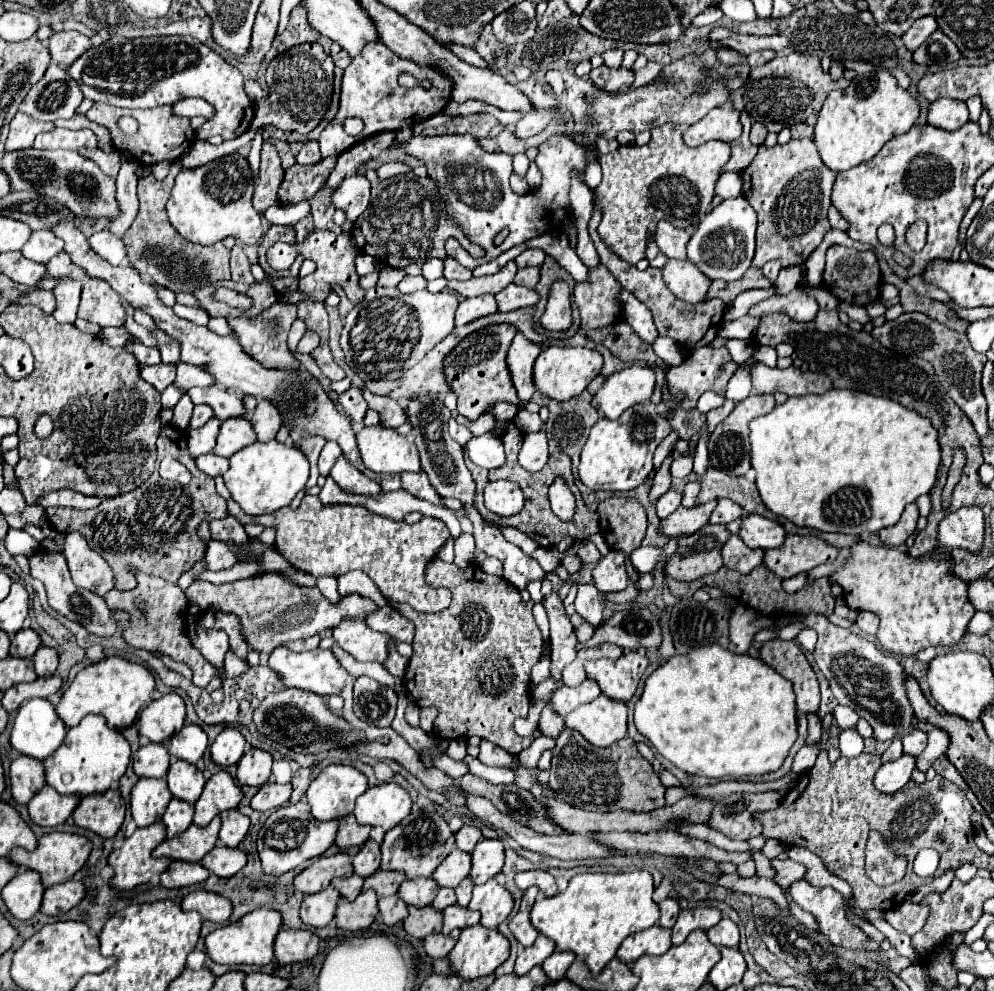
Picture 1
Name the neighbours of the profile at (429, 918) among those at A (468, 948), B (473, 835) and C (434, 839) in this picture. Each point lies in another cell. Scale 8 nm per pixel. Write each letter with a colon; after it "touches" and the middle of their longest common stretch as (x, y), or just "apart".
A: apart
B: apart
C: apart

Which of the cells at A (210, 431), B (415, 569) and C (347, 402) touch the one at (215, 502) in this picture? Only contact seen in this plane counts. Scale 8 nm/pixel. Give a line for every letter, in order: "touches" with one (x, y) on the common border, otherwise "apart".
A: touches (187, 446)
B: touches (226, 507)
C: apart

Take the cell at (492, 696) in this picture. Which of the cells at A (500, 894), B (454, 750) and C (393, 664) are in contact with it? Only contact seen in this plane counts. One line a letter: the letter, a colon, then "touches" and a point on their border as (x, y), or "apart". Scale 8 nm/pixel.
A: apart
B: touches (458, 738)
C: touches (406, 668)

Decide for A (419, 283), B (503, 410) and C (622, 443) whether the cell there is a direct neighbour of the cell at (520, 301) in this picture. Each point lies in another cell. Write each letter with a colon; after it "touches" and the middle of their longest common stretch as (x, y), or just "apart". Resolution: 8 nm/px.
A: apart
B: apart
C: apart

